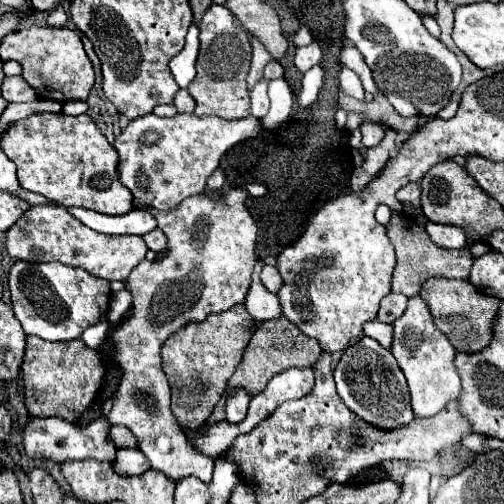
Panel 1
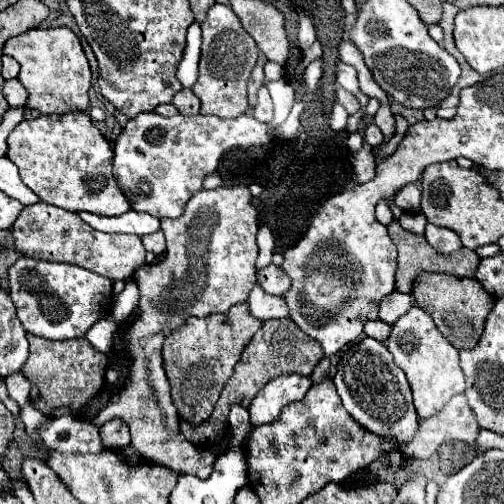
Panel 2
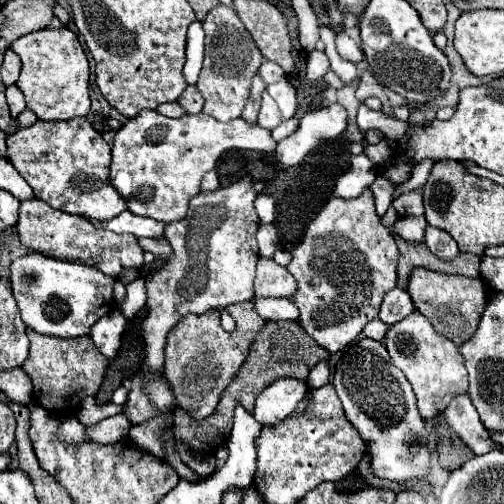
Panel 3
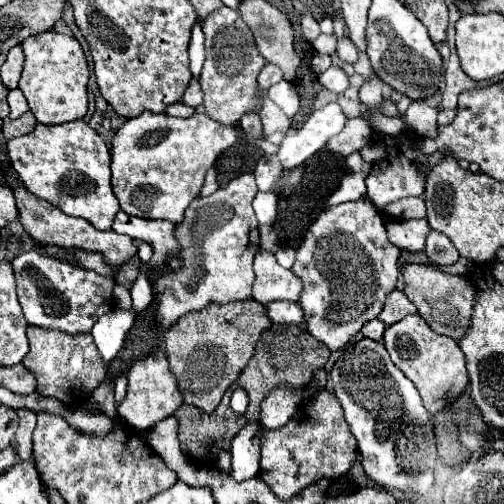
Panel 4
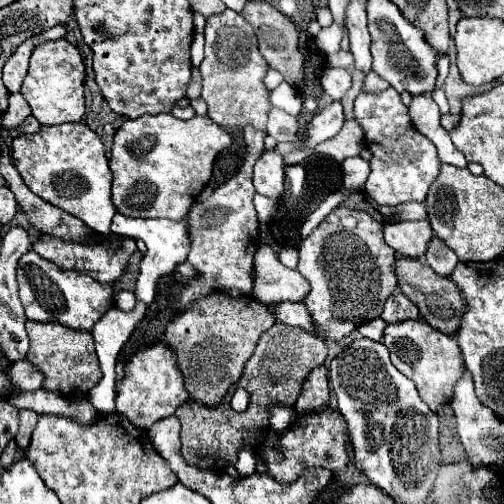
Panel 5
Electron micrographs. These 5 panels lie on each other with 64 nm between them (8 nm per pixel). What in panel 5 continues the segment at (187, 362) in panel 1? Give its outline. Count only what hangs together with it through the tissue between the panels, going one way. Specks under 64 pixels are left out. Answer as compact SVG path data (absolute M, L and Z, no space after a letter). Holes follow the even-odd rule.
M220 292L210 294L202 300L198 300L194 306L190 306L186 312L178 314L164 332L164 344L172 350L176 350L176 360L178 360L178 368L184 376L184 388L188 390L188 398L192 402L202 402L208 408L214 408L216 404L220 404L220 400L224 398L224 394L228 392L228 388L232 384L236 384L242 376L242 368L248 362L248 358L252 356L258 338L270 328L274 326L276 318L274 314L268 310L268 306L260 304L254 296L240 296L240 298L228 298L222 296Z

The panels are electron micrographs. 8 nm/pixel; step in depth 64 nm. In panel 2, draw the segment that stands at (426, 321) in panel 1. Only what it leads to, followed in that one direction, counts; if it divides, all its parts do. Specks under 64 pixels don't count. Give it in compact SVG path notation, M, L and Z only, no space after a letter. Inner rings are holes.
M394 290L380 302L378 318L386 324L394 324L386 346L410 382L418 418L434 416L452 396L464 392L466 382L458 364L458 350L440 334L432 316L428 316L428 312L424 312L418 304L412 304L412 296Z

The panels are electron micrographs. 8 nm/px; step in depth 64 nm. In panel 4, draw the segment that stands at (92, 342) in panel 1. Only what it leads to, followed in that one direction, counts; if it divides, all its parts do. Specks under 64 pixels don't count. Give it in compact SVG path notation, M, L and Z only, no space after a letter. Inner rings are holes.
M112 308L108 314L104 314L92 326L90 334L94 336L98 352L104 358L106 364L110 364L112 358L120 352L120 348L124 344L124 338L134 324L134 316L136 316L136 312L132 312L132 310Z

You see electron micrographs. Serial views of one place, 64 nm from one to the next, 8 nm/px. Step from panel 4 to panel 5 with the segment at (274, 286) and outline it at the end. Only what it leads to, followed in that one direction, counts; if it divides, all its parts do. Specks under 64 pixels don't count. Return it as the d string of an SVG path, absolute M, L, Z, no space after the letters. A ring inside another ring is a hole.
M266 244L254 254L254 290L252 296L262 304L278 304L278 302L302 302L308 294L308 282L298 270L286 268L274 250Z

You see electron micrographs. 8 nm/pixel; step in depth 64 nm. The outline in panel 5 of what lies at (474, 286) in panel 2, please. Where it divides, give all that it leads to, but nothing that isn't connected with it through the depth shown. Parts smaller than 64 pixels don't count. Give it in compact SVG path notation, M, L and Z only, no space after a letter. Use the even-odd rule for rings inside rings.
M414 258L396 260L396 278L398 278L400 292L406 294L420 308L420 316L432 328L436 328L438 332L448 334L448 336L454 336L458 332L460 320L466 312L466 298L452 278L436 276L436 272L432 272L432 268L428 268L428 264L424 264L422 260L414 260Z

